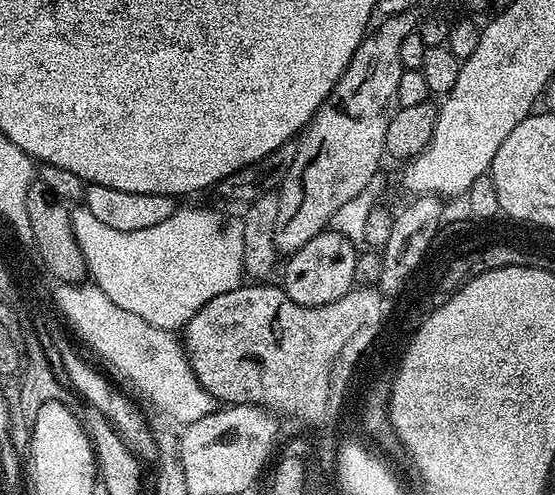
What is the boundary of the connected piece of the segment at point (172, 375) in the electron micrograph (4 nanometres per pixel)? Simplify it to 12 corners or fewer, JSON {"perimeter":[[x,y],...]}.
{"perimeter":[[61,283],[56,312],[159,412],[211,415],[184,344],[96,284]]}

